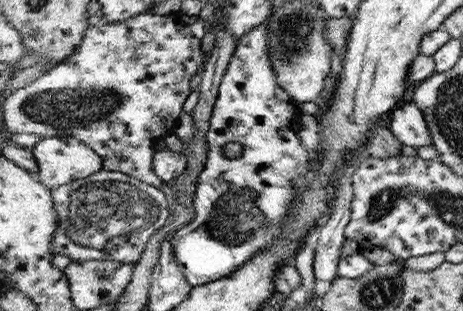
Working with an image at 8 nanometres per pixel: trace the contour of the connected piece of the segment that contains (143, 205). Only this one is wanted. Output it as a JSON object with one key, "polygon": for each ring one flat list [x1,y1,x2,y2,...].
{"polygon":[[102,170,89,178,76,180,70,185,63,185,53,190,54,202,60,213,60,226,54,235,55,254,65,254,72,261,80,258,87,260,117,260,138,264,143,254,149,249,149,242,164,226,169,224,172,210,168,196,160,187,152,186,134,178,130,174,117,171]]}

